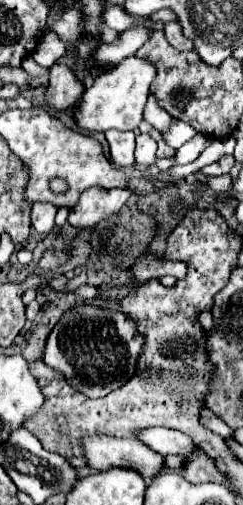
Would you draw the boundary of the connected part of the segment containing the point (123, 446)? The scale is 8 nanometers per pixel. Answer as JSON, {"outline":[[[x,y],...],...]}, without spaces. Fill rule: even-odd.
{"outline":[[[86,435],[82,437],[86,465],[94,471],[106,471],[112,467],[126,467],[138,471],[144,479],[152,479],[160,473],[164,457],[156,455],[144,443],[136,439],[110,437],[110,435]]]}

